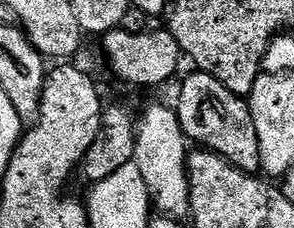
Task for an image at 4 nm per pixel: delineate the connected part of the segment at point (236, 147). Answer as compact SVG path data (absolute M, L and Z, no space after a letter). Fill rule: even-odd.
M193 73L182 83L176 110L182 132L191 144L219 155L236 169L249 175L258 175L262 165L260 159L260 137L256 137L256 125L252 121L249 102L243 96L224 89L216 77Z

